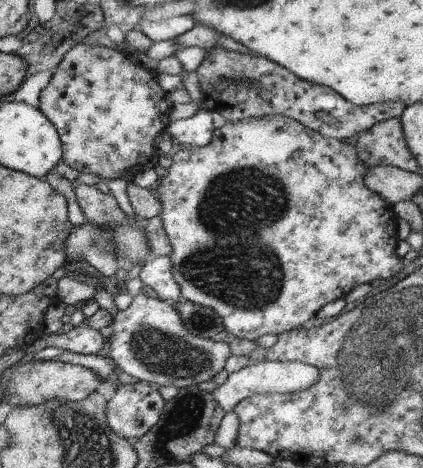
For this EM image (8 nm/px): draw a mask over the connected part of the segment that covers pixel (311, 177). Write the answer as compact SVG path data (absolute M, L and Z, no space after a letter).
M265 116L265 118L245 118L241 122L223 122L219 128L213 130L211 140L207 144L197 148L179 146L169 154L169 158L171 166L159 174L155 200L159 202L157 216L163 222L167 242L171 246L171 252L167 254L171 266L169 268L171 280L177 284L181 300L195 302L203 308L213 310L221 318L225 332L235 340L253 342L259 336L279 336L297 328L301 330L317 322L317 312L321 310L321 306L337 298L345 298L353 286L389 280L405 268L405 262L395 254L399 238L397 238L397 218L393 214L393 208L381 196L369 192L361 184L361 172L365 164L357 160L357 150L351 144L343 144L339 140L327 140L317 132L303 128L299 122L287 120L283 116Z

